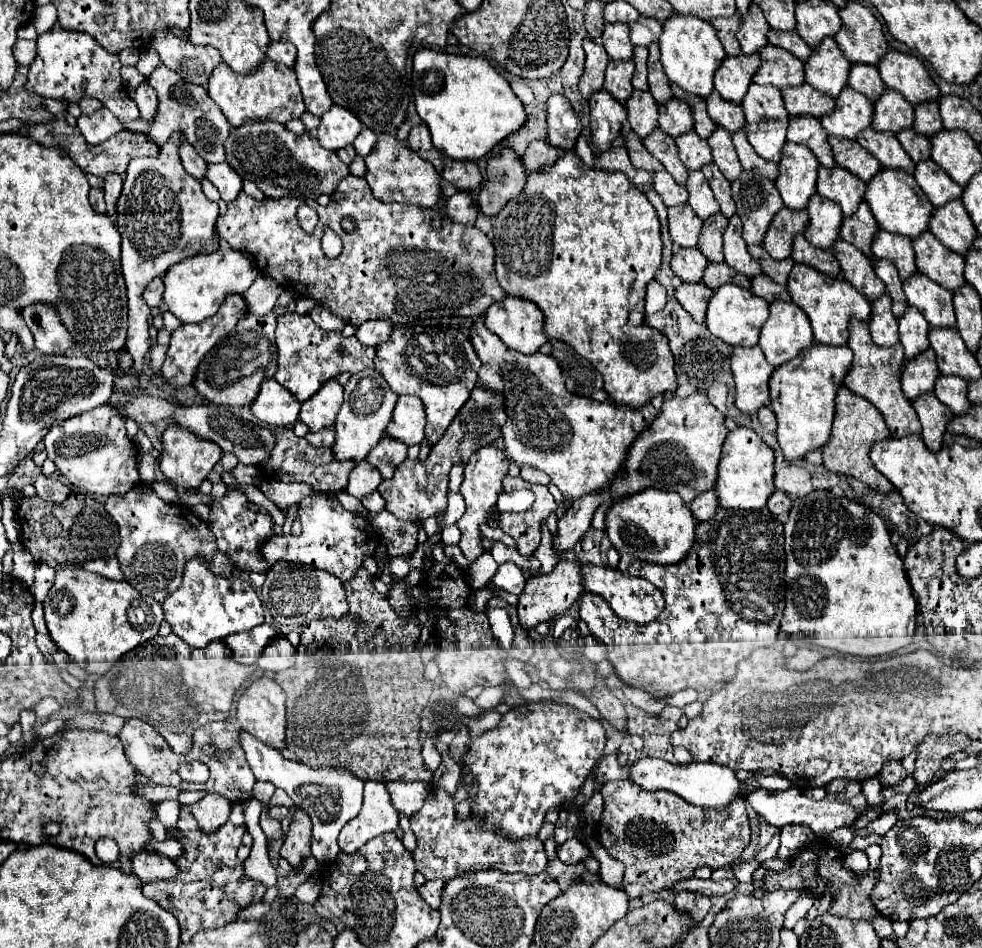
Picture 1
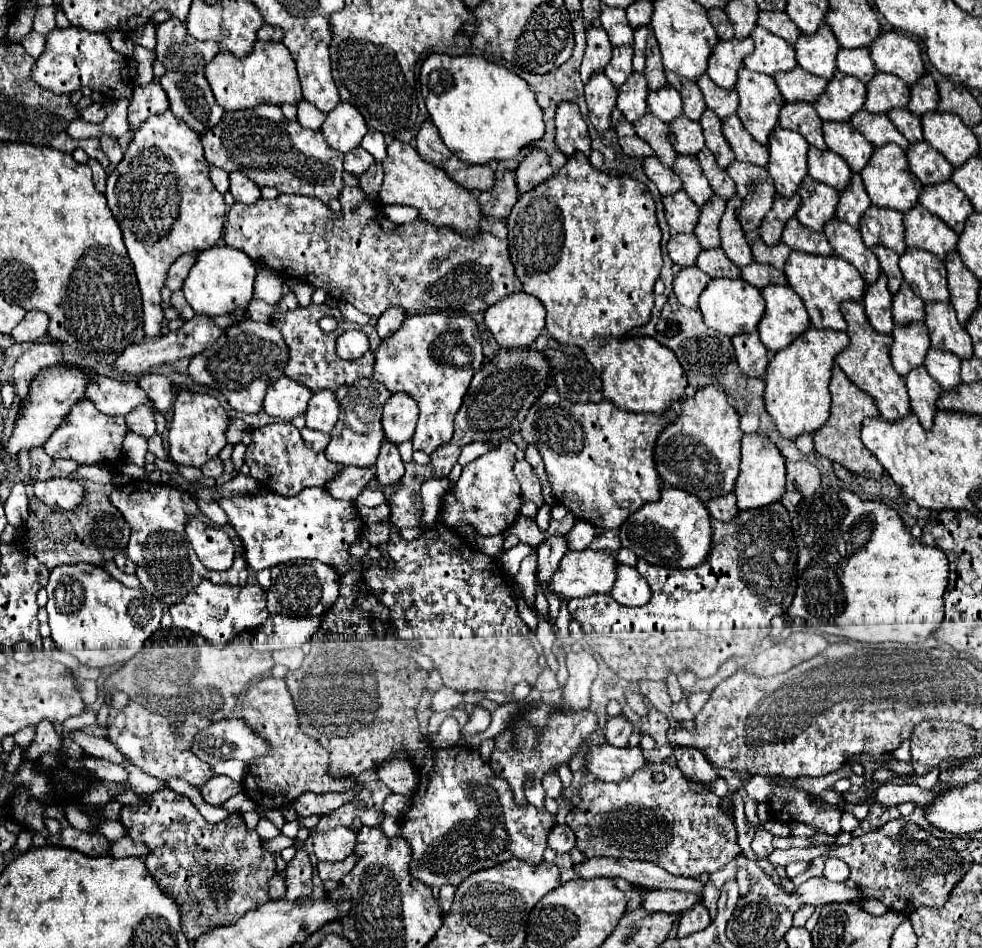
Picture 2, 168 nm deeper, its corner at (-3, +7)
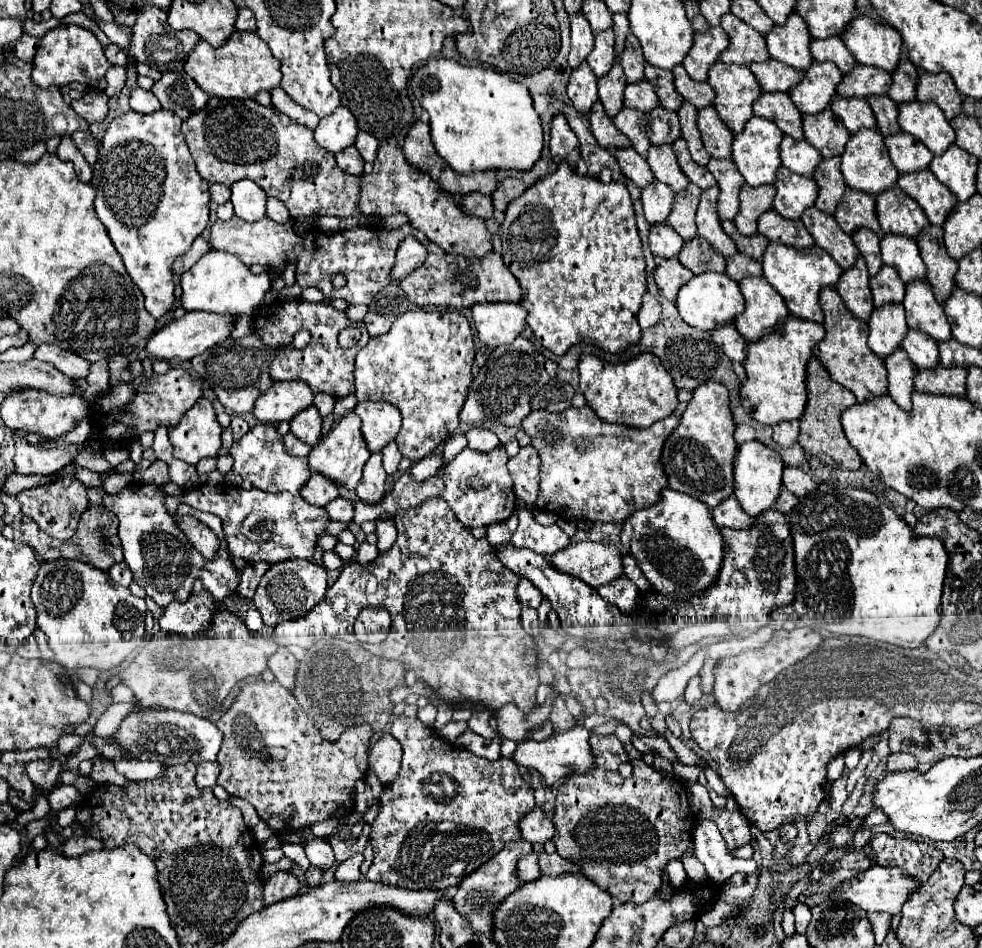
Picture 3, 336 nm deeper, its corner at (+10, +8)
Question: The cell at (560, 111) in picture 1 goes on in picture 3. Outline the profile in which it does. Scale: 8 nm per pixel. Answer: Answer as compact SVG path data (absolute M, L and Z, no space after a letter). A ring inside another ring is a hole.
M556 115L550 123L550 153L552 153L554 163L568 161L572 167L576 167L580 159L578 137L570 129L564 115Z

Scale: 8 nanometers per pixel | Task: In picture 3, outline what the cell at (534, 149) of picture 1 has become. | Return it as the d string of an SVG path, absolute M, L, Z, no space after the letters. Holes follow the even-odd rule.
M506 177L498 189L492 193L492 201L494 201L494 209L504 211L508 207L508 203L516 197L520 197L526 191L526 183L524 181L516 181L514 177Z

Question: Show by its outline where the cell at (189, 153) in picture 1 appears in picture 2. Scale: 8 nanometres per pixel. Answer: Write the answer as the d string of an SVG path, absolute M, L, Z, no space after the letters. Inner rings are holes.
M209 166L209 170L211 170L211 182L215 184L215 188L217 188L221 194L229 192L229 174L227 174L225 170L215 168L215 166Z

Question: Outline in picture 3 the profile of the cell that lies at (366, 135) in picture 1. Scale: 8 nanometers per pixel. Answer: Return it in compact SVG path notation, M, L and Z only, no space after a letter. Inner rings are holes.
M360 131L356 137L356 149L360 151L360 155L364 157L364 161L374 161L376 157L376 149L378 149L378 139L372 137L366 131Z

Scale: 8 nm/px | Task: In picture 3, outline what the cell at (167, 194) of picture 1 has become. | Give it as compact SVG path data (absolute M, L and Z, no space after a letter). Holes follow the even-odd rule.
M164 109L148 115L128 111L116 117L104 133L92 177L98 219L106 225L154 319L160 319L172 305L170 265L206 229L210 213L208 181L198 175L180 125L182 121Z

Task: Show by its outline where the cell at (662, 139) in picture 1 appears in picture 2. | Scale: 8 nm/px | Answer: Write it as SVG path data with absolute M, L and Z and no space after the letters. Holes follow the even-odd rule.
M649 112L643 118L639 118L639 122L635 122L637 136L643 138L653 148L655 156L661 160L663 166L671 168L675 164L677 152L673 150L669 138L667 138L667 130L669 130L669 126Z

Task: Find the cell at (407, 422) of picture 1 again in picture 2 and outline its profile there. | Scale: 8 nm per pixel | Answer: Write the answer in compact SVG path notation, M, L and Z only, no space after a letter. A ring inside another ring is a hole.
M403 392L391 394L391 398L383 406L383 418L381 418L385 438L393 444L411 440L417 418L419 418L419 408L415 400L411 400L411 396Z

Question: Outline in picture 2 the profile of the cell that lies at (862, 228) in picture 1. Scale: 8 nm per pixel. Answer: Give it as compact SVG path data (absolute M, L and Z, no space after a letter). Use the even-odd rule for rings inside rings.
M853 172L849 186L845 190L841 190L841 194L839 194L839 204L835 208L835 216L839 220L845 220L847 224L851 224L853 228L859 228L859 220L869 206L871 206L871 200L861 182L861 174Z

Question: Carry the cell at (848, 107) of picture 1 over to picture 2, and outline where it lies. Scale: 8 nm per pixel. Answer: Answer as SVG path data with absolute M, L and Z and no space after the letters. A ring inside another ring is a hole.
M835 70L833 78L829 80L823 94L813 102L817 114L821 120L849 120L851 114L863 108L865 102L865 84L855 76L841 76L839 70Z

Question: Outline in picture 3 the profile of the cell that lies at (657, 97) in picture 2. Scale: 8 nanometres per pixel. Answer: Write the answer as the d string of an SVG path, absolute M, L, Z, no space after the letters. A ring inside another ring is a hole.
M648 81L630 83L624 91L624 107L638 109L642 113L650 113L654 107L658 107L658 97L654 91L654 85Z

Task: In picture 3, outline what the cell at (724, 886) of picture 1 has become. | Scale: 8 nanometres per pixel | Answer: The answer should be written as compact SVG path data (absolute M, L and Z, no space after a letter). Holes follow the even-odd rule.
M540 853L540 869L544 875L556 875L556 873L580 873L576 863L570 863L570 859L560 857L558 853Z

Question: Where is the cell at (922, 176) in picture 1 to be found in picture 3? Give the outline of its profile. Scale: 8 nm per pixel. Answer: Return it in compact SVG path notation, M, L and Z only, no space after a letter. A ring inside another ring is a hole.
M908 133L886 137L886 147L894 167L900 173L924 171L930 167L930 161L934 159L930 149L924 143L920 143L916 137L910 137Z

